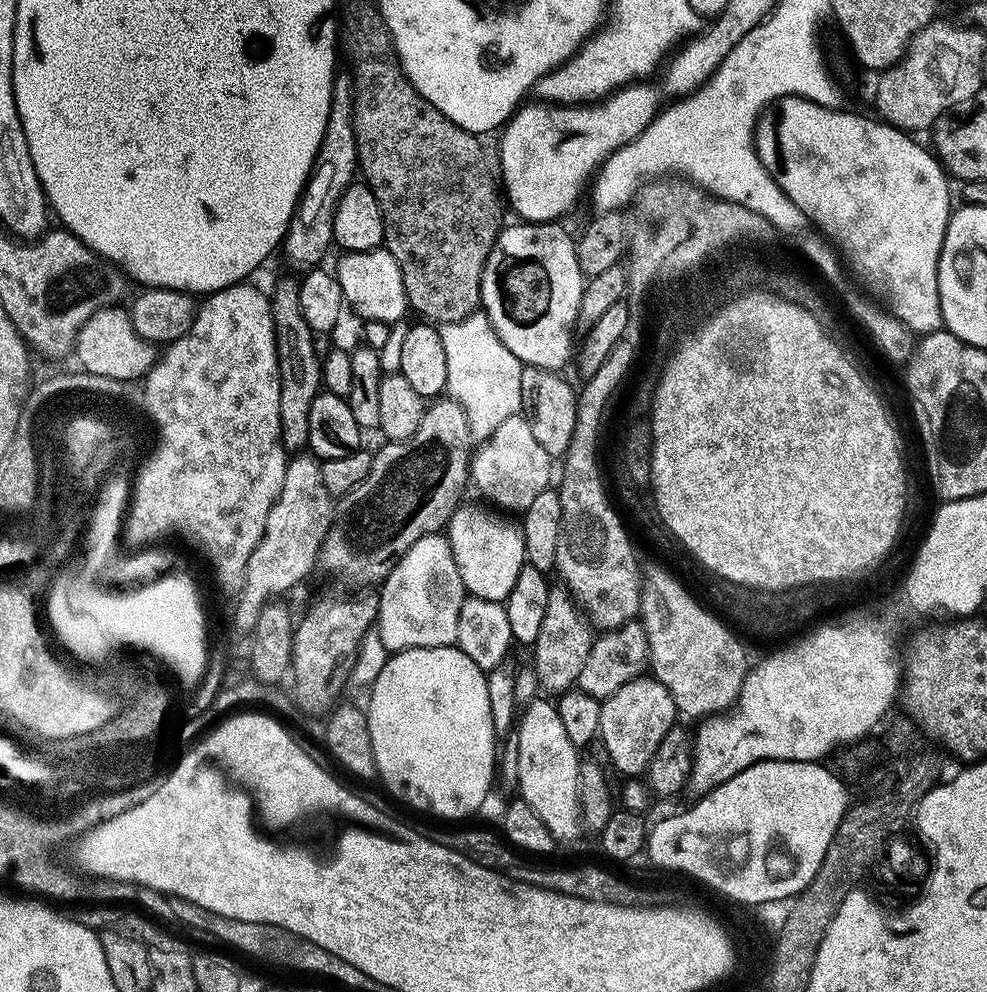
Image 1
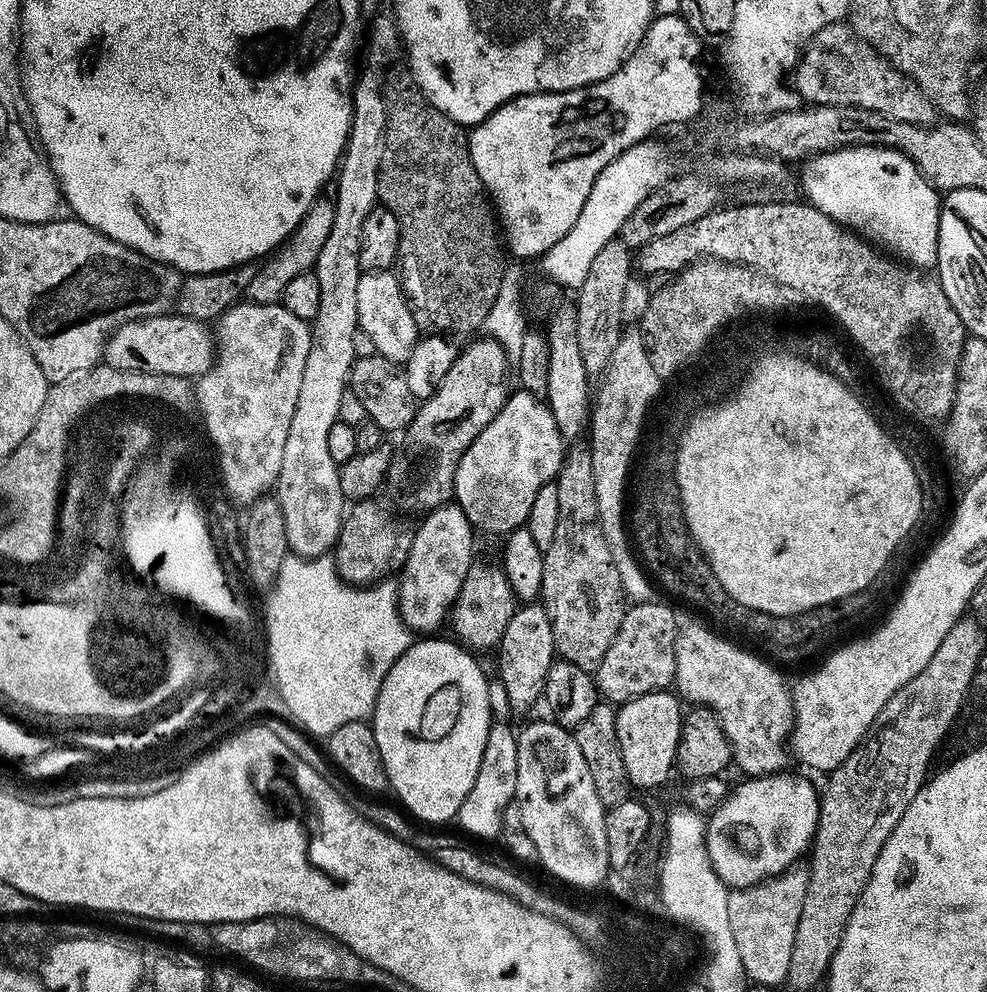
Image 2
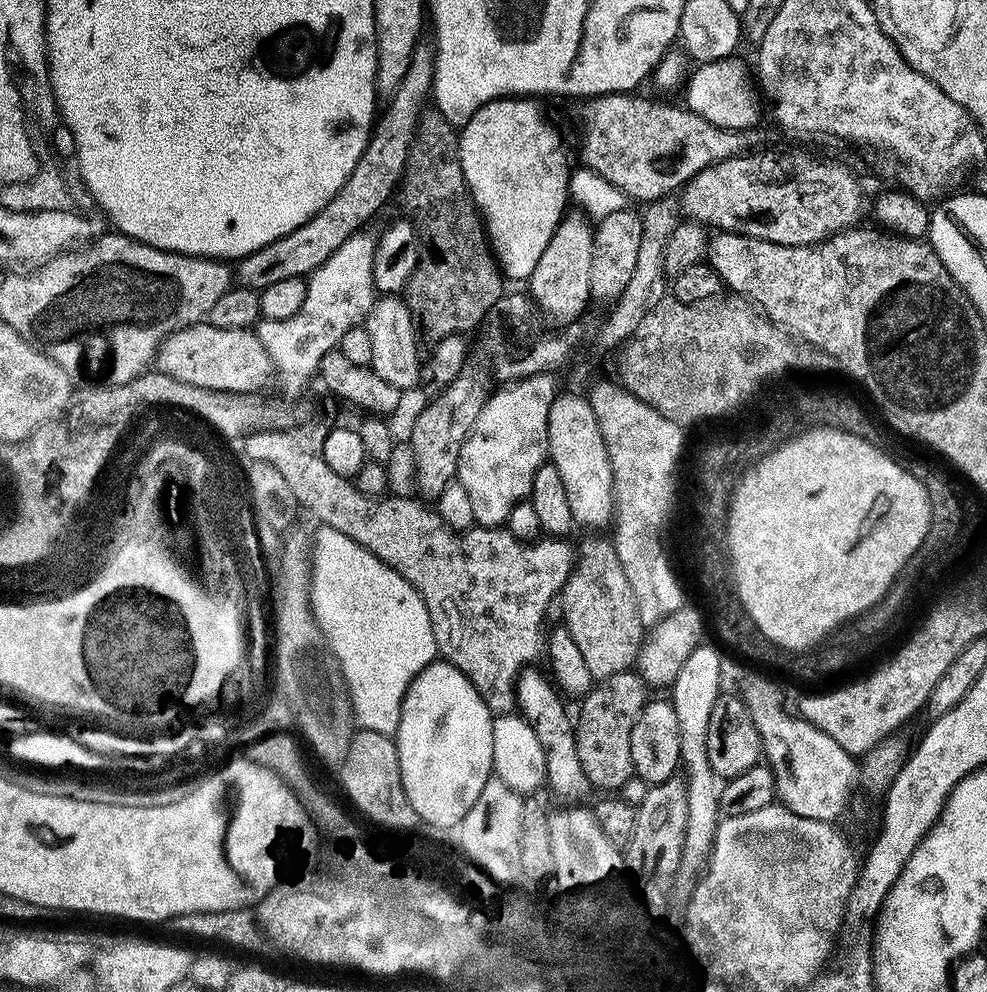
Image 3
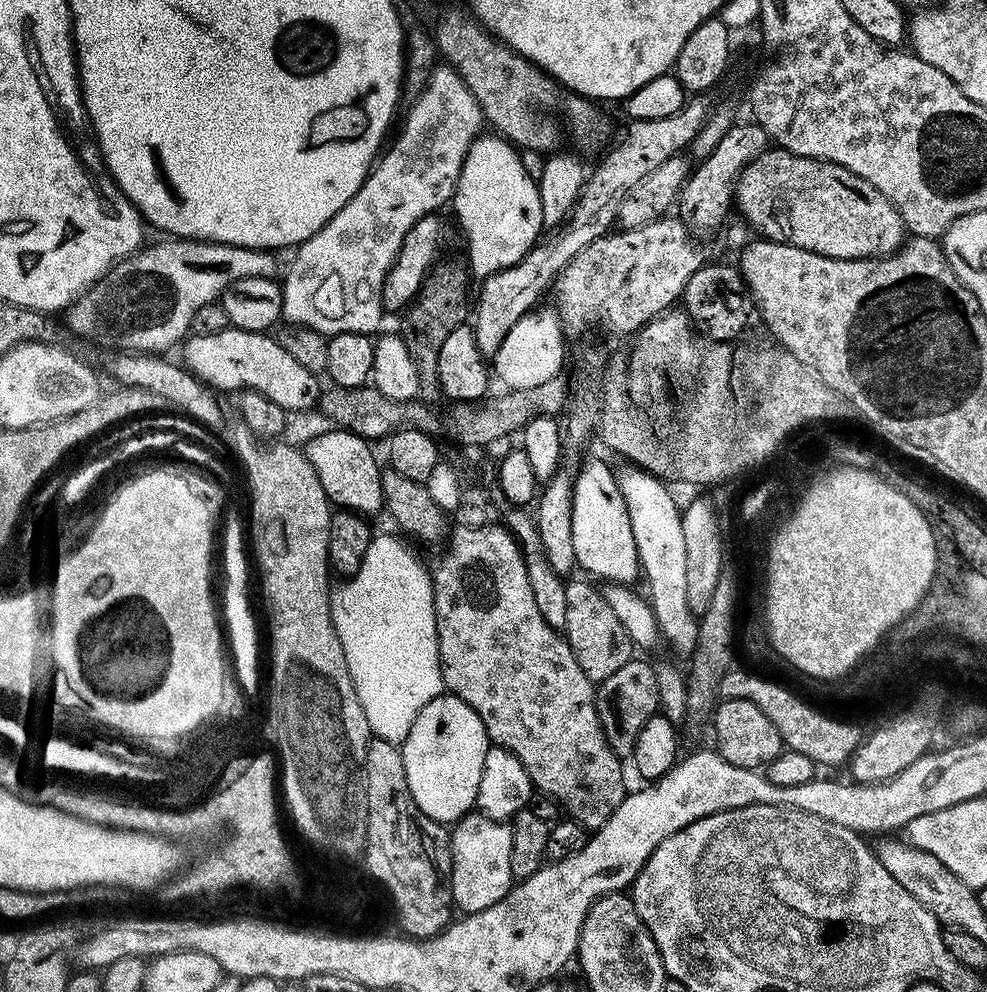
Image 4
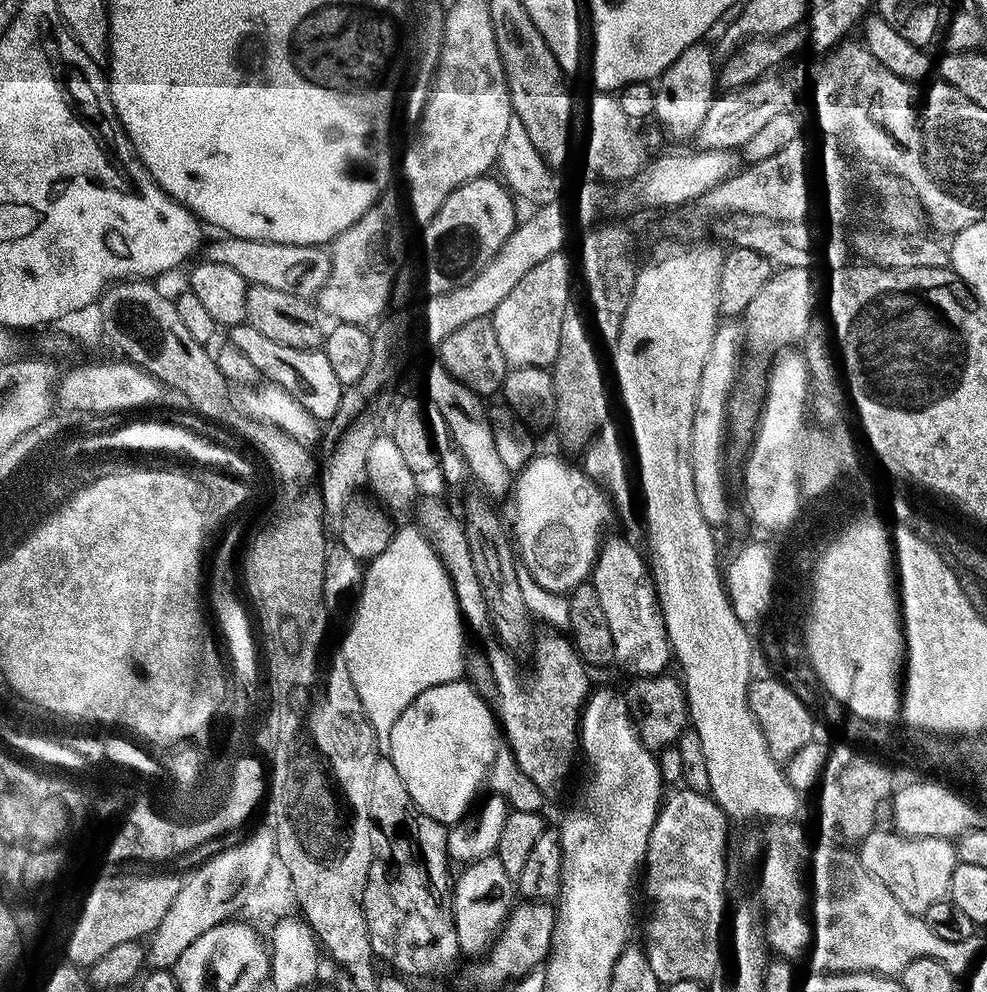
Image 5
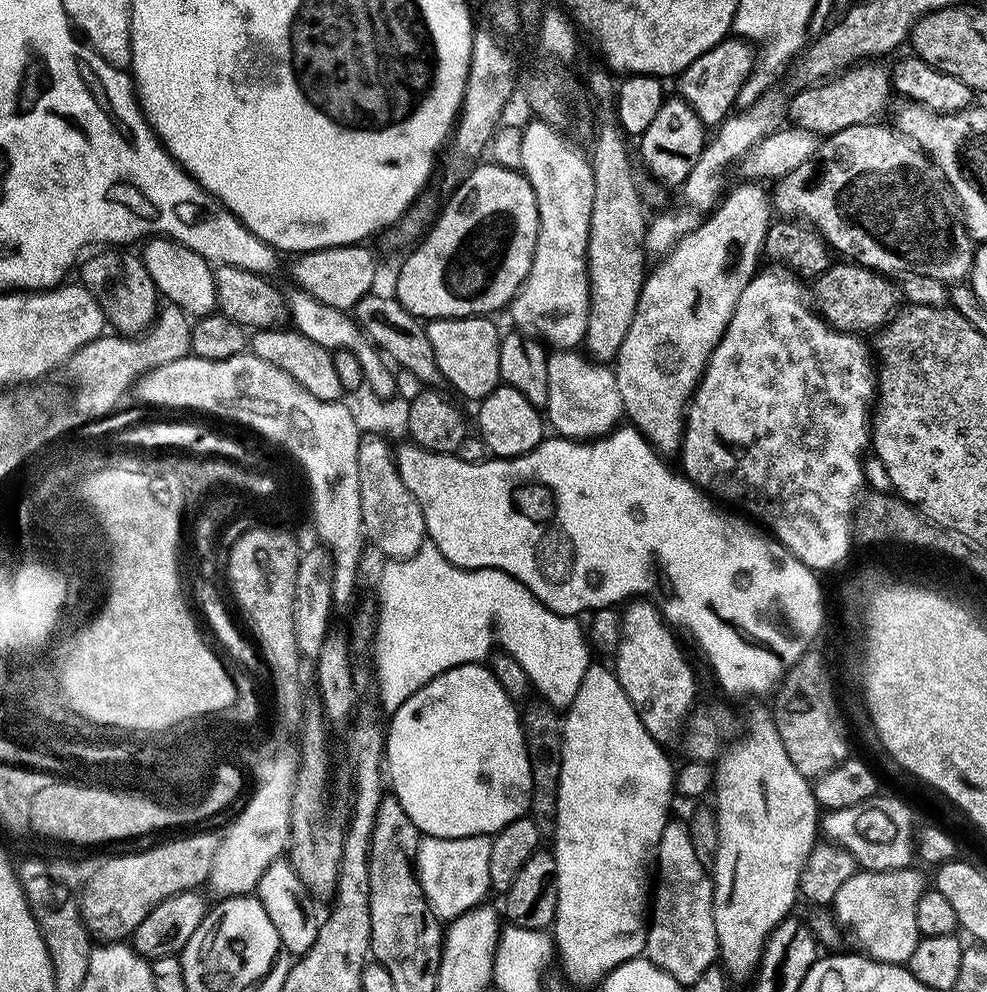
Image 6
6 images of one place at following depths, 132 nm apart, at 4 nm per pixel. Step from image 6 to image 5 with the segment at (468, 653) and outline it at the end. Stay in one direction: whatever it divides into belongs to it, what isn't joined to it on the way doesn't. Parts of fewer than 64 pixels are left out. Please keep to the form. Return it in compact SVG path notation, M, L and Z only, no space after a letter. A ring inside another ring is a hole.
M397 527L386 550L367 565L360 601L348 626L342 663L348 668L354 690L358 690L362 710L376 735L376 747L381 753L387 754L390 750L390 730L394 730L394 722L398 722L402 710L406 710L406 706L410 706L410 702L414 702L418 694L422 694L427 688L448 684L465 675L466 625L460 615L448 572L419 528Z

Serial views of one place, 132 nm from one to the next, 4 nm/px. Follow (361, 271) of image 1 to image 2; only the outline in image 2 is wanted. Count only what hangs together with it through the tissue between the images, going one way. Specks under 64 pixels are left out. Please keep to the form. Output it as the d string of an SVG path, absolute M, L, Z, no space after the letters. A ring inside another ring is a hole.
M390 270L361 273L356 306L358 307L357 325L373 339L377 355L399 364L407 363L410 354L413 353L413 346L420 338L420 333L413 315L410 314L399 277Z

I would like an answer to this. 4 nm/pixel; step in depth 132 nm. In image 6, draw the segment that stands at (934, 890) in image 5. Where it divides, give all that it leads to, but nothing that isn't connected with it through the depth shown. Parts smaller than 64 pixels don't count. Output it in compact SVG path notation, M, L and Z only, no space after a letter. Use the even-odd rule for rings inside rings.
M915 867L890 869L884 872L857 870L853 876L842 882L838 894L831 900L830 908L836 911L835 923L852 931L852 936L861 944L863 955L873 960L881 960L883 964L907 965L910 954L914 954L914 946L922 938L916 921L916 906L921 893L926 890L924 876L915 872Z

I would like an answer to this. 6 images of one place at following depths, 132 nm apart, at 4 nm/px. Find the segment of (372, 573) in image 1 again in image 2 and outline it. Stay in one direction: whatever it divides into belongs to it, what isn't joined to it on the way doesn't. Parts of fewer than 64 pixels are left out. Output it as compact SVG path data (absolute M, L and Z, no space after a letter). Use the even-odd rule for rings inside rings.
M484 339L457 351L442 386L417 407L416 416L402 432L404 441L393 451L386 481L386 492L396 499L401 513L427 514L453 499L455 472L464 451L508 401L508 355L497 339Z

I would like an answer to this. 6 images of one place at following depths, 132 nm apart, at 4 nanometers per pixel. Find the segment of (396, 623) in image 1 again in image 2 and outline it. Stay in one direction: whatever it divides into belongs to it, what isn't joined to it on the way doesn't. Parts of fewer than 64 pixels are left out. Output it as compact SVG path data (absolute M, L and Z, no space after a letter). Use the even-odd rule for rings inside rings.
M455 502L434 509L421 520L424 521L420 528L418 524L415 529L408 561L398 576L398 595L400 610L409 629L416 634L432 634L443 620L445 623L449 619L452 605L462 590L466 574L472 568L474 529Z

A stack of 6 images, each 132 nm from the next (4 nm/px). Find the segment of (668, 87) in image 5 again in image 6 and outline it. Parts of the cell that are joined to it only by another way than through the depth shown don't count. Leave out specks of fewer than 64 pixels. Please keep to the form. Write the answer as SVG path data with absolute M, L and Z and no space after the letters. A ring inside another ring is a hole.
M681 98L673 99L665 99L658 114L654 114L654 122L650 122L650 126L646 126L646 130L638 138L640 156L648 167L647 175L657 184L665 186L683 185L706 145L706 127L699 120L698 114L687 101Z

